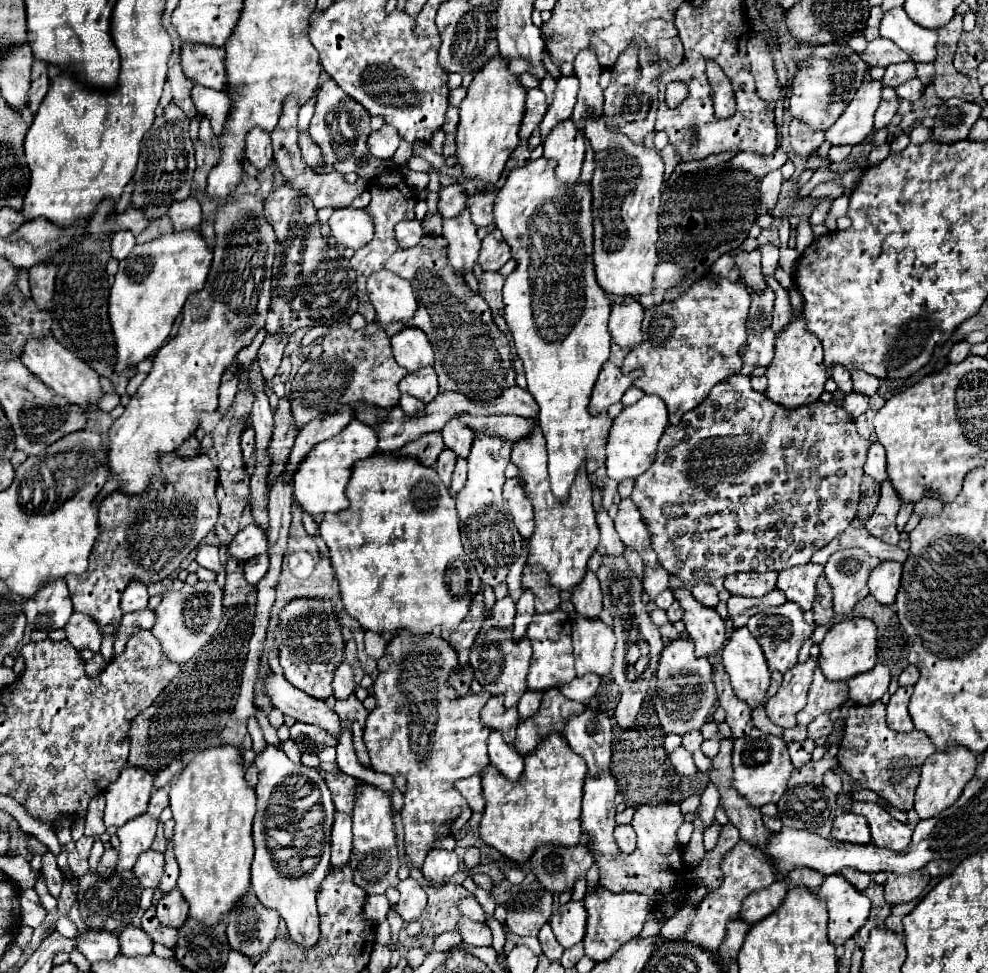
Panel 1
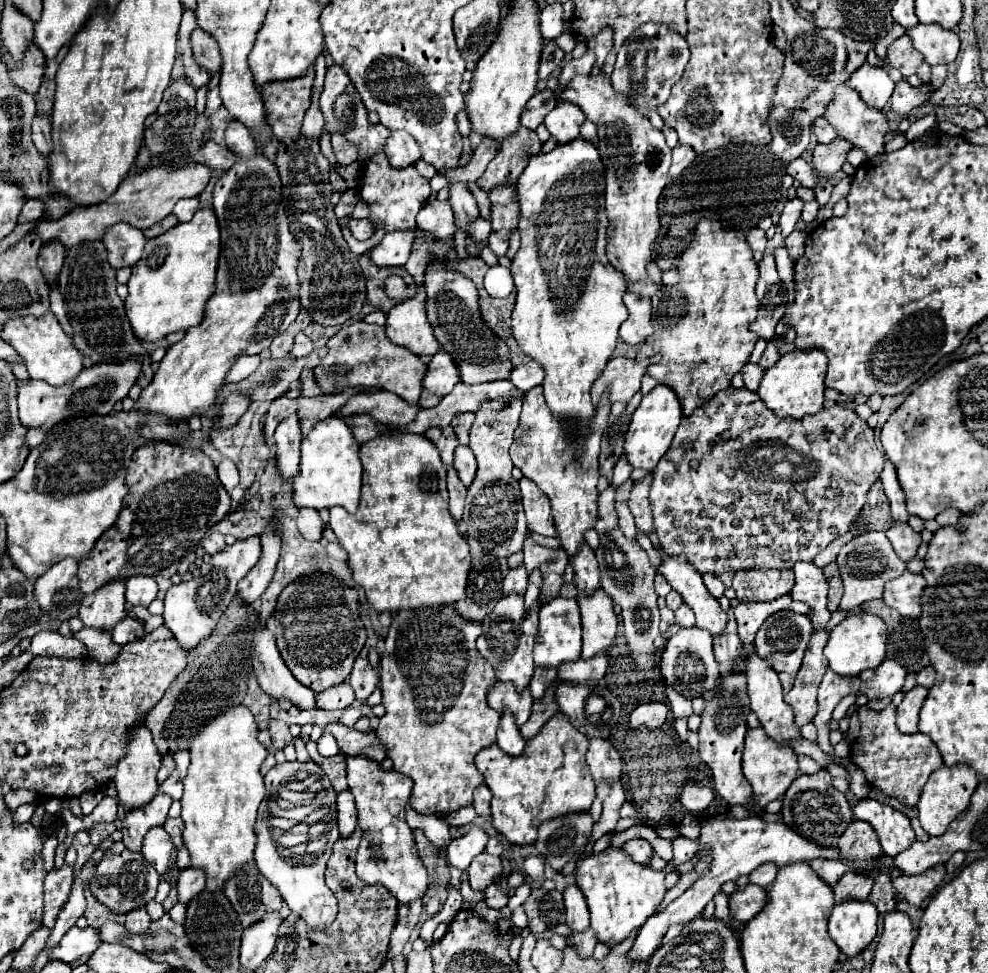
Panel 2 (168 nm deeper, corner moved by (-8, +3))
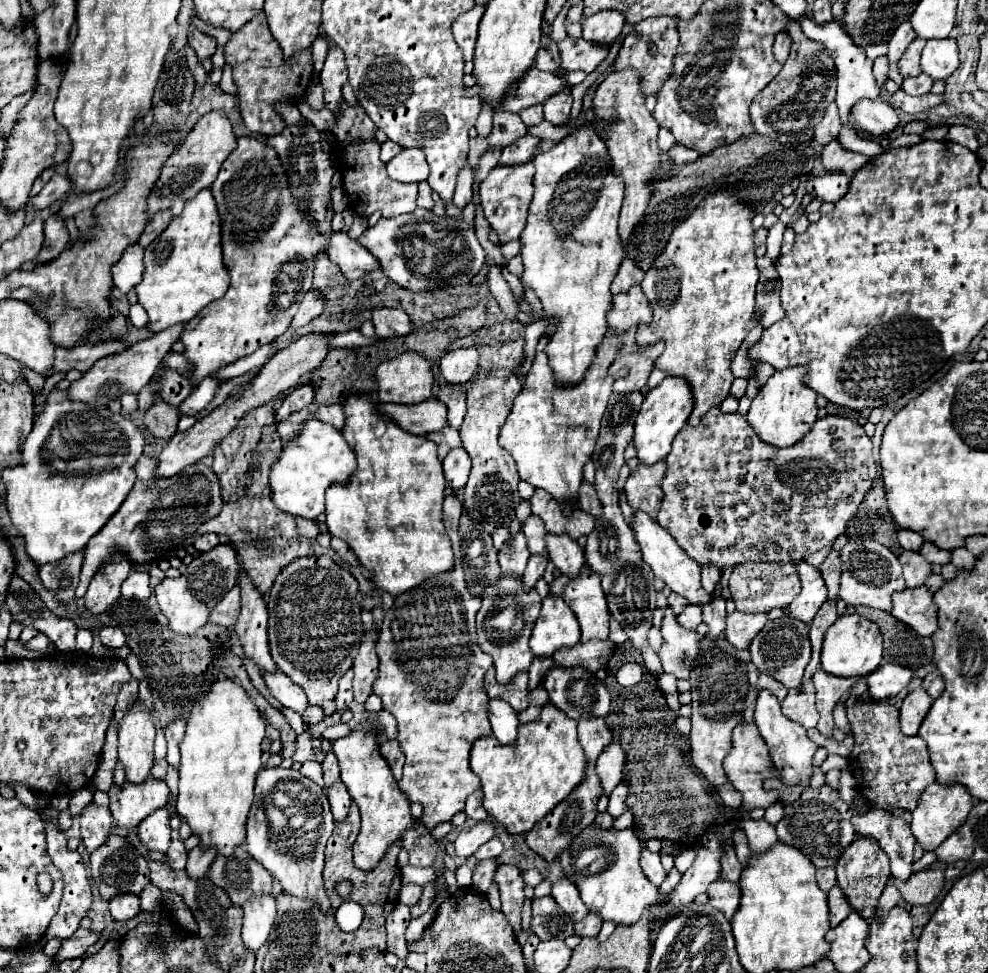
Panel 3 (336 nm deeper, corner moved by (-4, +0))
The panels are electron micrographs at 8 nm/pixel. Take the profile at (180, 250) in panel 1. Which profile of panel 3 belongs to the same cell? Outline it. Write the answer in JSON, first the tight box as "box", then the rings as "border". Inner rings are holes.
{"box":[135,188,229,334],"border":[[[205,188],[193,200],[187,200],[183,214],[173,218],[159,240],[145,248],[143,280],[135,286],[139,304],[149,316],[145,328],[157,334],[175,324],[185,324],[207,304],[219,300],[229,286],[229,276],[221,258],[219,214],[211,190]]]}

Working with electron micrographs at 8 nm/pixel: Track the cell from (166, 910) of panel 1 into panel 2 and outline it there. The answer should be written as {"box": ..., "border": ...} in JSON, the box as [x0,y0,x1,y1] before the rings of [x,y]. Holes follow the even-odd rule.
{"box":[177,867,205,903],"border":[[[197,867],[183,869],[179,883],[177,883],[179,901],[189,903],[189,899],[193,899],[193,895],[201,893],[201,889],[205,889],[205,871],[197,869]]]}

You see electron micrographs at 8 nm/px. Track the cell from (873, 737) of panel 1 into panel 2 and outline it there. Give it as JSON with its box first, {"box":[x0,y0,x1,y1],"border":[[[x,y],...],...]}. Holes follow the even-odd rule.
{"box":[851,705,941,805],"border":[[[889,705],[883,711],[859,707],[857,713],[861,719],[861,733],[851,747],[851,759],[859,769],[863,769],[869,785],[885,791],[905,805],[915,805],[929,775],[941,767],[941,755],[927,735],[903,735],[895,725],[893,709],[895,705]]]}

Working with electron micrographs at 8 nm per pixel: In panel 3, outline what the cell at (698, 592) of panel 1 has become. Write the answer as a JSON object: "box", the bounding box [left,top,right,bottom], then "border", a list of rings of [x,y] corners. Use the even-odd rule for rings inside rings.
{"box":[701,566,721,594],"border":[[[703,566],[701,584],[703,584],[703,588],[705,588],[709,594],[713,594],[719,578],[721,578],[721,570],[719,570],[719,568],[715,568],[715,566]]]}

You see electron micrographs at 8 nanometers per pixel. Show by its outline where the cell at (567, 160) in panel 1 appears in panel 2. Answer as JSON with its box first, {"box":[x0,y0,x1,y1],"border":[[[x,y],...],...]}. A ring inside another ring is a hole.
{"box":[545,103,585,143],"border":[[[557,103],[555,109],[545,117],[545,125],[549,133],[559,143],[569,143],[579,137],[579,127],[585,121],[583,111],[573,103]]]}

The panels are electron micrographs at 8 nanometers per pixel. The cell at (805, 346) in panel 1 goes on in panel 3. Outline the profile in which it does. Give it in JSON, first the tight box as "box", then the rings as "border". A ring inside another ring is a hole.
{"box":[747,366,819,448],"border":[[[803,366],[777,370],[773,376],[769,376],[765,386],[753,398],[747,420],[763,442],[769,442],[769,444],[781,446],[781,448],[791,446],[791,444],[799,442],[813,428],[813,422],[817,420],[817,412],[819,412],[819,408],[815,404],[817,394],[813,394],[813,390],[809,390],[809,386],[805,386],[805,382],[801,382],[801,378],[805,378]]]}

